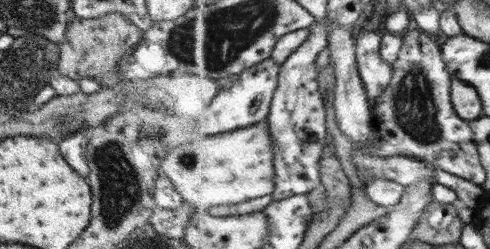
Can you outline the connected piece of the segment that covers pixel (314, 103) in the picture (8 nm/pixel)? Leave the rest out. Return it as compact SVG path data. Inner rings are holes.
M322 23L310 26L310 39L305 41L283 64L279 75L279 88L267 118L275 145L276 189L272 201L294 195L307 194L322 186L320 159L327 143L326 105L319 83L320 70L316 59L328 47L328 29Z

